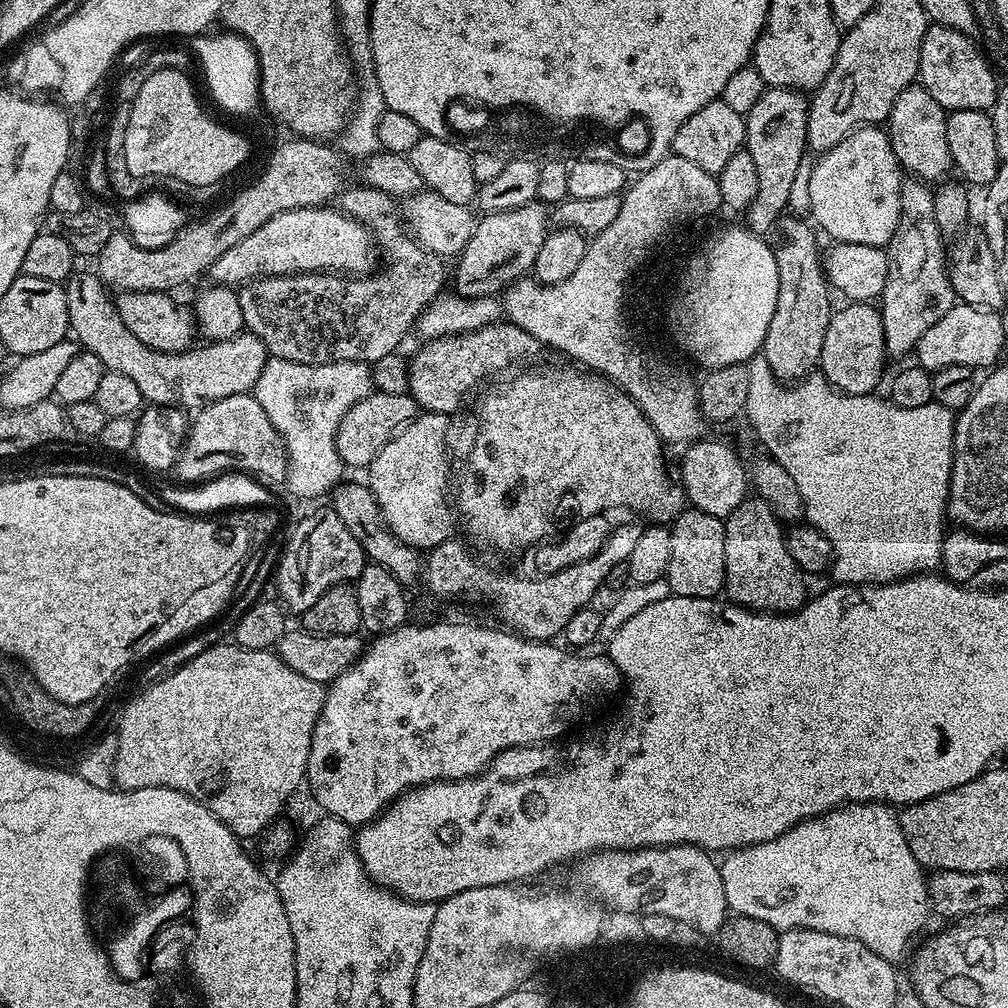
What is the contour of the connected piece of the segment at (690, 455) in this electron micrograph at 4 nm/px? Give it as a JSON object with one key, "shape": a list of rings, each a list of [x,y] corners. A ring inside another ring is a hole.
{"shape":[[[701,439],[699,442],[692,442],[683,449],[684,457],[680,460],[680,480],[684,483],[684,492],[688,495],[687,503],[691,507],[702,510],[711,516],[727,518],[736,507],[743,502],[750,492],[750,472],[740,461],[740,456],[728,444],[720,440]]]}

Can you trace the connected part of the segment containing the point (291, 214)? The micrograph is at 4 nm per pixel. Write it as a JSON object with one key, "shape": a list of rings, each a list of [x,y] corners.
{"shape":[[[335,207],[295,208],[279,212],[258,226],[254,234],[242,238],[238,246],[230,246],[230,250],[212,264],[210,276],[217,285],[243,286],[262,276],[286,276],[297,272],[364,274],[369,271],[372,244],[374,248],[368,229]]]}

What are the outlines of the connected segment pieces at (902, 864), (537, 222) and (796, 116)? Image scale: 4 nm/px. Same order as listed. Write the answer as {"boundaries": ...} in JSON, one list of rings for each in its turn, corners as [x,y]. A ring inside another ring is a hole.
{"boundaries":[[[[853,802],[834,808],[830,812],[821,812],[818,816],[812,816],[800,824],[795,824],[793,828],[787,828],[778,838],[767,840],[761,844],[750,844],[746,848],[737,848],[729,851],[725,856],[728,857],[725,858],[724,864],[722,860],[719,869],[729,909],[738,916],[758,918],[777,930],[809,928],[815,932],[845,936],[851,940],[862,942],[883,960],[897,962],[896,960],[902,959],[907,954],[908,947],[910,947],[910,952],[913,947],[912,939],[923,930],[924,923],[928,920],[928,912],[930,916],[925,869],[914,858],[910,846],[906,846],[906,834],[902,834],[899,815],[883,802]]],[[[535,200],[514,210],[502,210],[481,215],[475,221],[470,242],[459,253],[456,264],[456,284],[459,295],[483,298],[493,295],[487,280],[511,282],[523,277],[535,267],[538,252],[550,231],[550,212],[543,201]]],[[[772,86],[764,91],[762,98],[758,98],[746,114],[746,151],[750,158],[754,158],[754,166],[758,166],[758,186],[746,205],[749,232],[771,233],[788,208],[790,185],[794,183],[794,174],[805,163],[804,152],[808,143],[809,101],[806,96],[804,100],[804,96],[803,91],[794,88]]]]}

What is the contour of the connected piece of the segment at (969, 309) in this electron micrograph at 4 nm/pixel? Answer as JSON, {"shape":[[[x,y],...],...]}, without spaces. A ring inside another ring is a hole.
{"shape":[[[963,302],[953,304],[952,309],[942,318],[938,318],[938,322],[934,322],[934,326],[930,326],[930,330],[926,330],[926,334],[922,334],[922,338],[916,343],[914,356],[920,359],[917,360],[919,367],[929,370],[946,366],[966,366],[973,370],[991,369],[1001,359],[1001,357],[999,358],[1000,351],[1004,348],[1004,324],[996,316],[999,315],[995,311],[974,304]]]}

